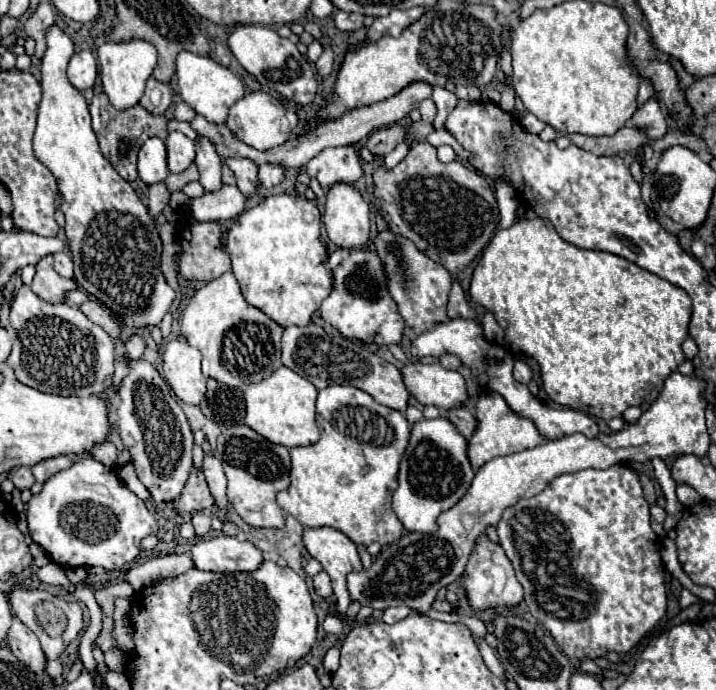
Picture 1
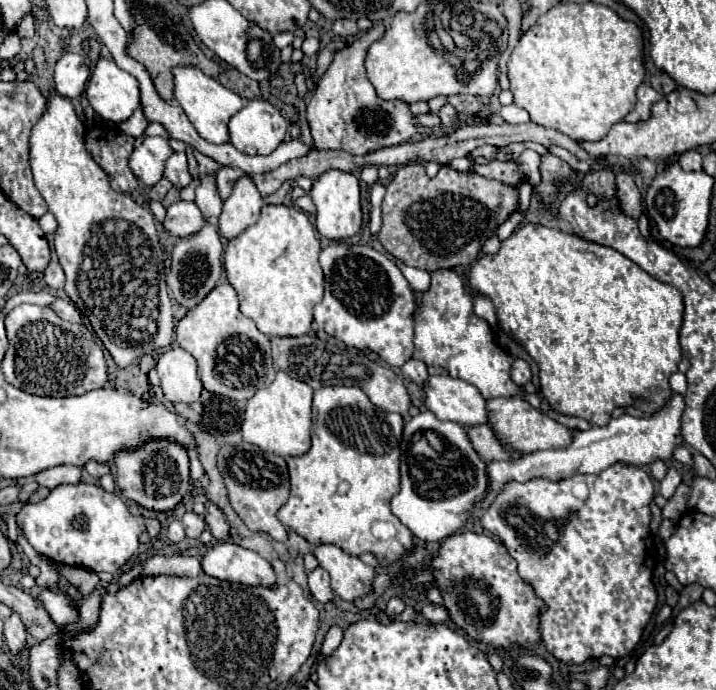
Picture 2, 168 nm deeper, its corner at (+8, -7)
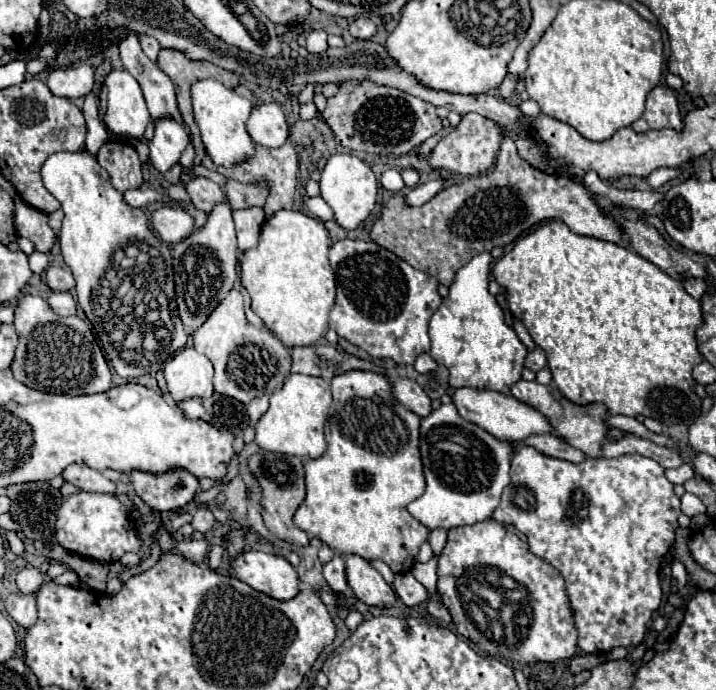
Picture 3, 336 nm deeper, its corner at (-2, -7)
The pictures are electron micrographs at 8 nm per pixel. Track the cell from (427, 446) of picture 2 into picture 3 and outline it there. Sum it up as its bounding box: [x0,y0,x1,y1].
[407,402,511,528]

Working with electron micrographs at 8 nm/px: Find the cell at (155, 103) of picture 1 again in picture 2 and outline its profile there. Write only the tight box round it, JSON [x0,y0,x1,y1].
[121,106,149,138]

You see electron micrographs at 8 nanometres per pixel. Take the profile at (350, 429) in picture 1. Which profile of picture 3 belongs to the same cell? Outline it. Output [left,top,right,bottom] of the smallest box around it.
[295,370,429,572]

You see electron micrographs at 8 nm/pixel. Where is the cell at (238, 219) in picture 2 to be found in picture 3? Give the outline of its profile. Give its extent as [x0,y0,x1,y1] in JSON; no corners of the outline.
[233,208,265,254]

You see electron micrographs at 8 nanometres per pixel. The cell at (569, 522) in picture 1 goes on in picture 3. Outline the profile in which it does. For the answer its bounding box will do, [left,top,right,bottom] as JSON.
[493,444,681,654]

